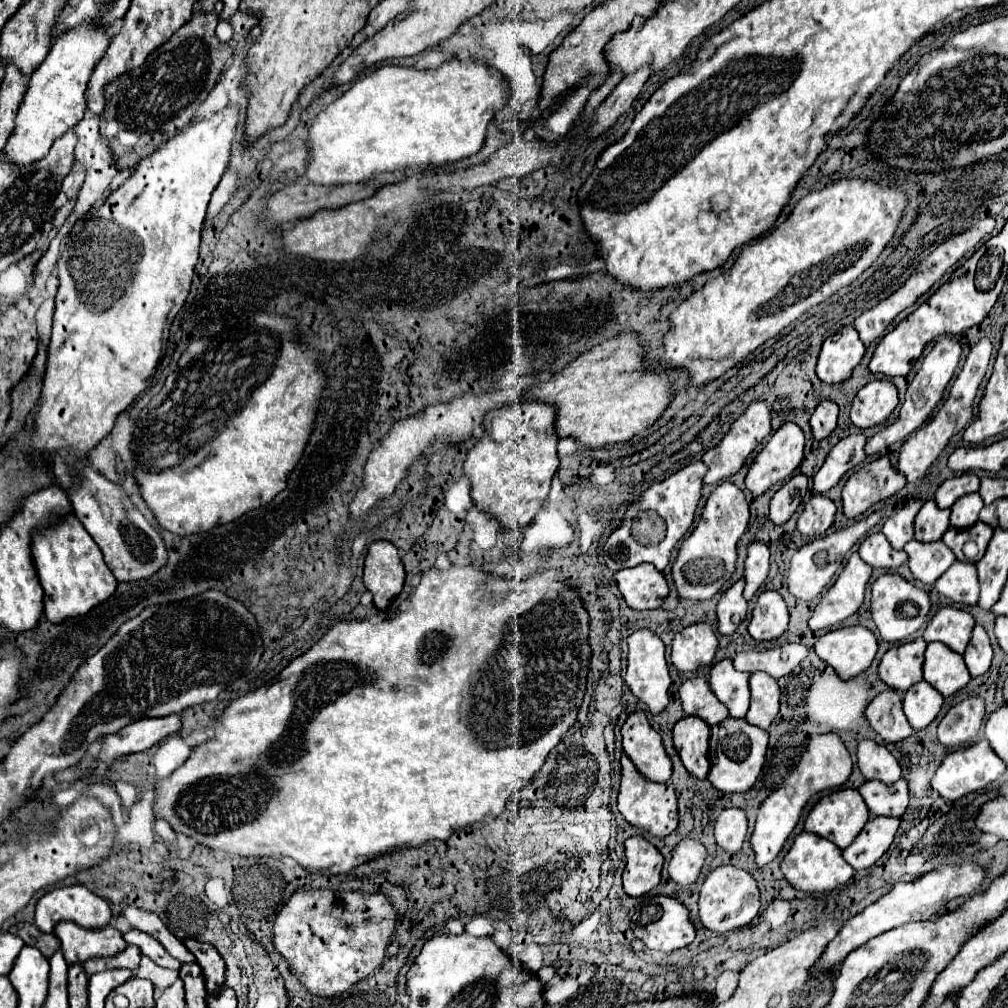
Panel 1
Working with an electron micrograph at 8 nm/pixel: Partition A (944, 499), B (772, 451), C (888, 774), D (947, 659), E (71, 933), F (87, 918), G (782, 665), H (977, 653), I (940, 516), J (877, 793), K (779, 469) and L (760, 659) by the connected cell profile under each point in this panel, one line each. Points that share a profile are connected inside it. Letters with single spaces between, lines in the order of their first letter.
A
B K
C
D
E
F
G L
H
I
J

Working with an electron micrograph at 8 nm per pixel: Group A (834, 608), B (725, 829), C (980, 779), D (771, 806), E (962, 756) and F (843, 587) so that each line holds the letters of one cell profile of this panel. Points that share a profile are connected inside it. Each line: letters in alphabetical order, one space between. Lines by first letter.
A F
B
C E
D

